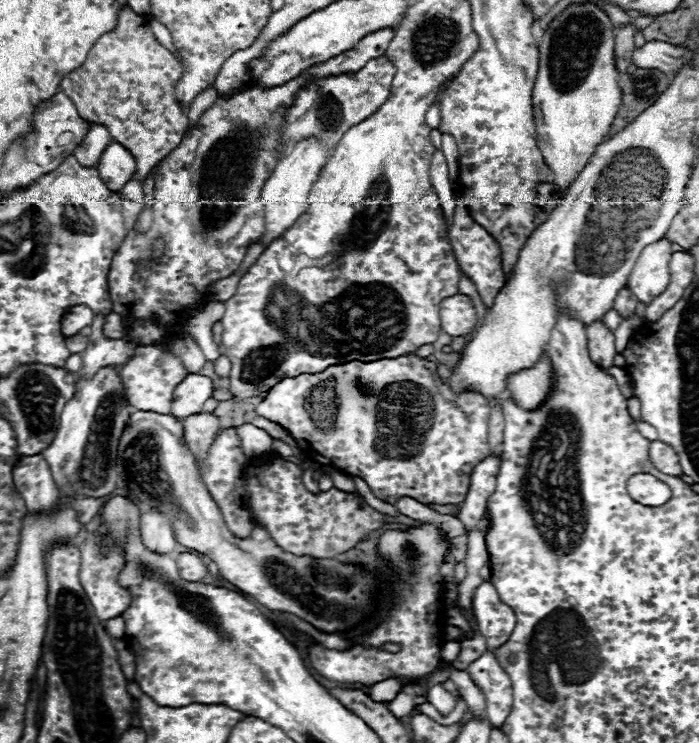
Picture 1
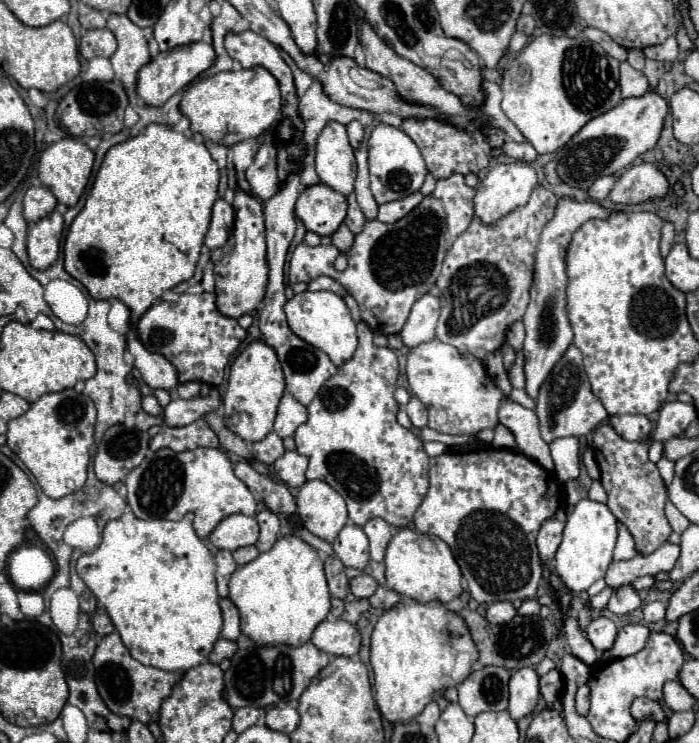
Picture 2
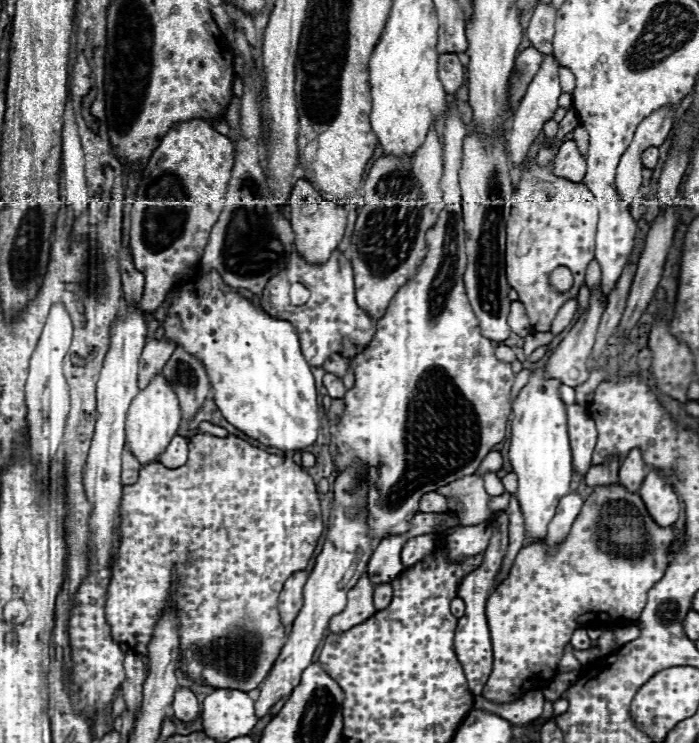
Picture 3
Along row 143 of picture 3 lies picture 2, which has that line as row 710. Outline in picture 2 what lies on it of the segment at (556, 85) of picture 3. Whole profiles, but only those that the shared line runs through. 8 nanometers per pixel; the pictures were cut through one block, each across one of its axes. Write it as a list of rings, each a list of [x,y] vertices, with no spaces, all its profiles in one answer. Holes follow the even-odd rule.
[[[520,668],[520,670],[512,672],[508,714],[514,720],[528,716],[536,708],[538,698],[540,698],[538,674],[534,672],[534,668]]]

